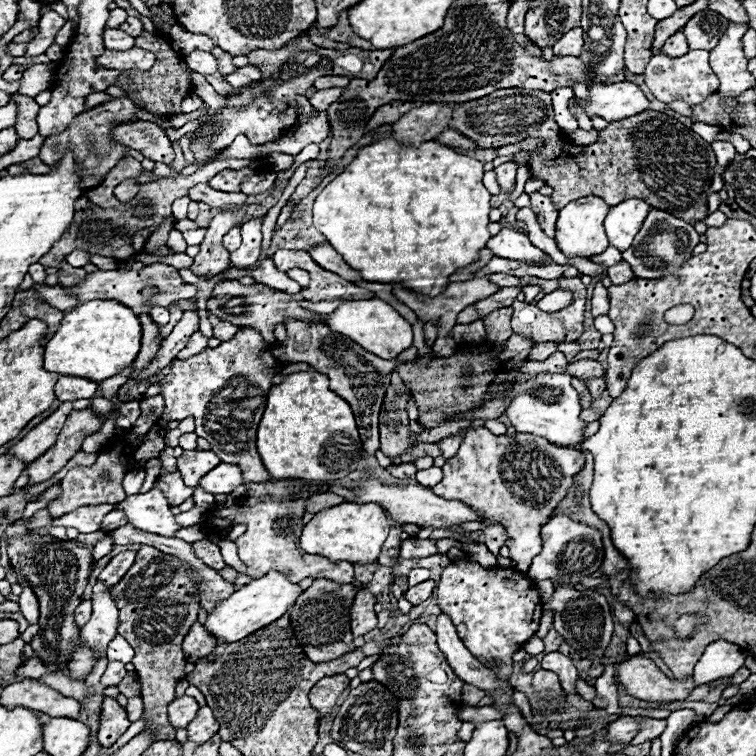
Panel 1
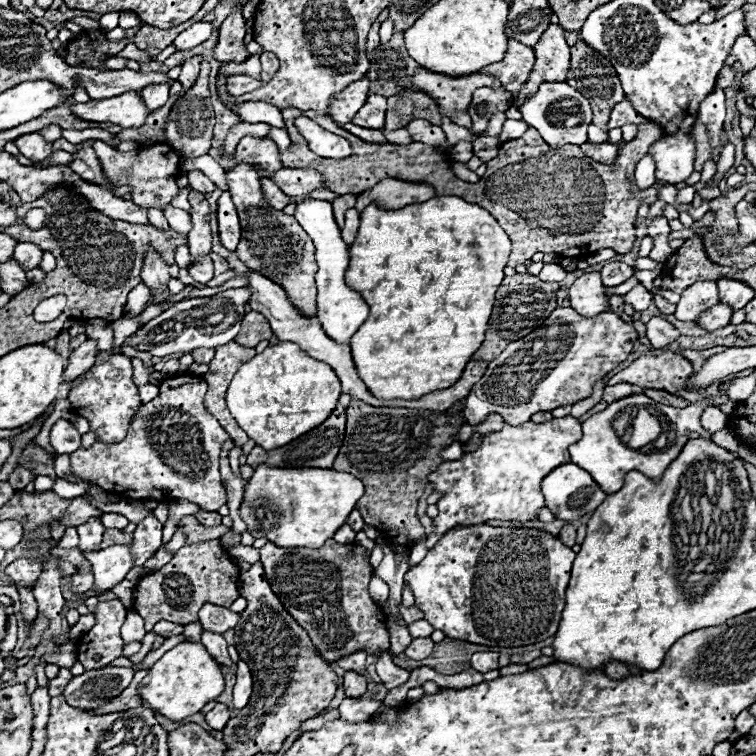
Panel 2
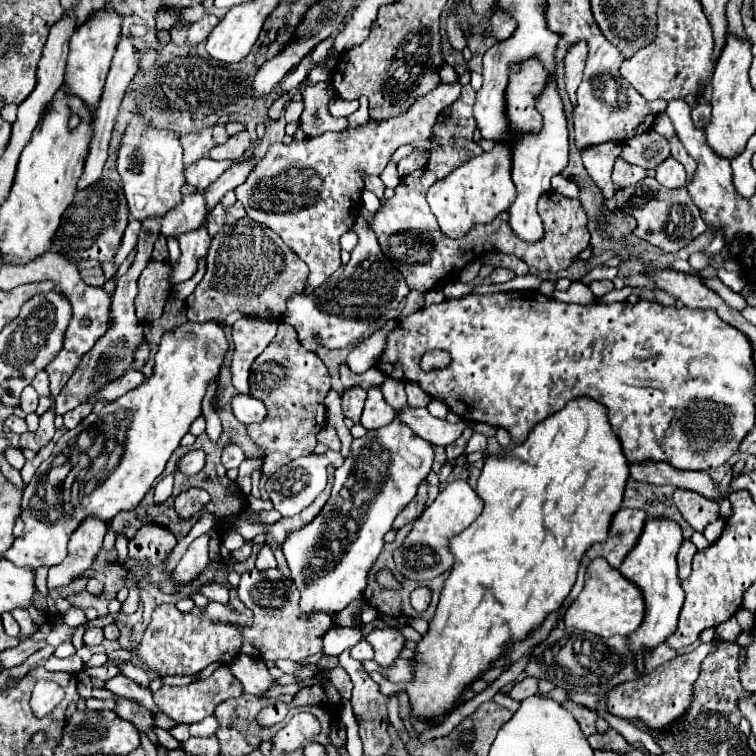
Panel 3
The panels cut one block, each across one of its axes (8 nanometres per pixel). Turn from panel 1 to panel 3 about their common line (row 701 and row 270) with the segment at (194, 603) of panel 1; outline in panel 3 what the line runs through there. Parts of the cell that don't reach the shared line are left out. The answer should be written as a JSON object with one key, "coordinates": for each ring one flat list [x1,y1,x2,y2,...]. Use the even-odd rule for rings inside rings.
{"coordinates":[[150,260,144,272,140,274,136,296,136,316,140,322,152,322,162,316,166,298,172,292,168,274,172,274,170,262,160,260]]}

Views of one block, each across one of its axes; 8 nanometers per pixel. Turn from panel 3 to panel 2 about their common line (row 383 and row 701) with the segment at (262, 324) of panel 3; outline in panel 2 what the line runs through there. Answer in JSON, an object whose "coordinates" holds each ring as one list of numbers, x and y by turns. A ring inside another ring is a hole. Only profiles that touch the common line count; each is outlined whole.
{"coordinates":[[238,662,238,674,236,674,236,686,234,686,234,710,240,710,248,704,252,694,252,676,246,662]]}

